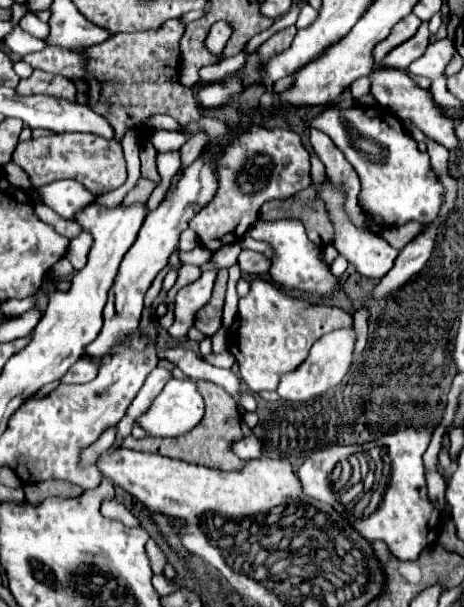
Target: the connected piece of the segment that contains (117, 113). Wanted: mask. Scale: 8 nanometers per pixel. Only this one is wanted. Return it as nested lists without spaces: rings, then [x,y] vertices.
[[[171,19],[157,31],[117,33],[109,37],[105,43],[89,47],[85,53],[75,53],[59,47],[45,47],[43,51],[21,57],[21,61],[29,63],[33,69],[57,73],[71,81],[77,79],[85,81],[89,85],[87,105],[93,107],[93,111],[97,111],[105,119],[109,119],[109,125],[115,131],[115,141],[123,141],[127,131],[133,131],[141,141],[145,141],[153,133],[149,127],[149,119],[157,113],[171,115],[181,125],[193,123],[203,115],[203,107],[199,105],[191,89],[187,89],[187,95],[165,95],[165,93],[151,93],[151,89],[135,89],[135,85],[145,85],[145,83],[181,85],[179,39],[183,33],[185,33],[185,23],[181,19]]]

